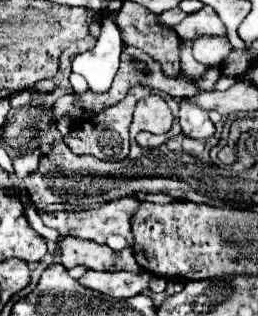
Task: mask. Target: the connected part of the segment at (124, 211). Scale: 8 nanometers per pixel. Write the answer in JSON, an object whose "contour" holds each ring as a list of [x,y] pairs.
{"contour":[[[127,195],[127,197],[121,197],[117,201],[111,201],[111,203],[103,203],[101,207],[93,207],[93,209],[79,209],[73,211],[59,211],[59,212],[47,212],[39,211],[39,217],[43,219],[43,223],[55,231],[59,231],[61,235],[73,235],[73,237],[81,237],[81,239],[89,239],[89,241],[95,241],[95,243],[105,243],[105,239],[111,235],[111,233],[117,233],[117,235],[123,235],[129,245],[135,245],[135,239],[133,239],[133,231],[131,231],[131,215],[139,209],[141,201],[133,195]]]}

